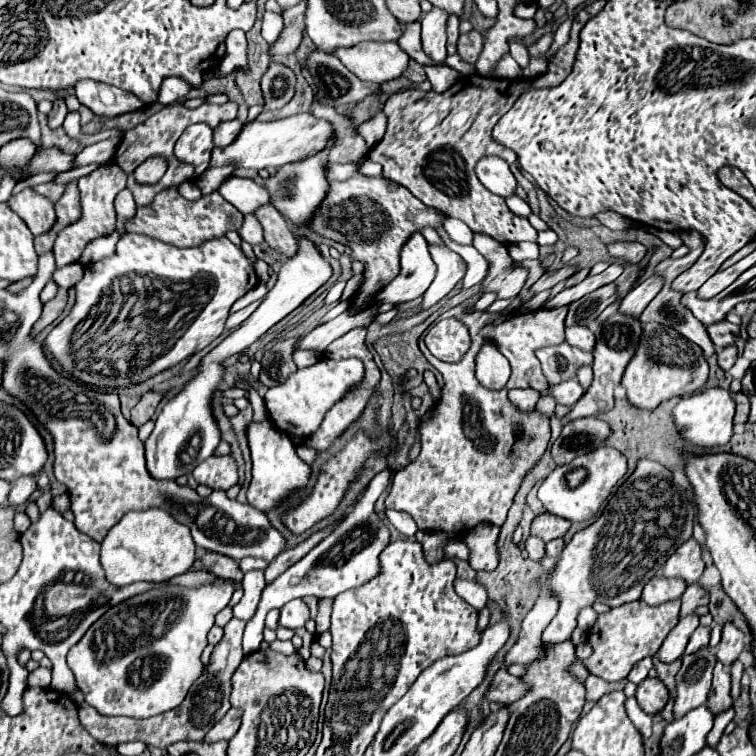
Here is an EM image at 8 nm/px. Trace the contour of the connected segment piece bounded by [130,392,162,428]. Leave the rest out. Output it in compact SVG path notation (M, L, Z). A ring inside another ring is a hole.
M148 392L148 394L144 394L144 396L140 398L140 402L134 406L130 422L132 422L136 428L140 428L144 422L148 422L148 420L154 416L156 406L160 404L160 400L162 400L162 394L158 394L158 392Z

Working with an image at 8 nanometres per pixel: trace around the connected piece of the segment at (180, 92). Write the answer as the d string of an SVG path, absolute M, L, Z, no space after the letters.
M166 78L162 82L162 86L160 86L157 101L164 106L170 106L170 104L182 100L188 94L188 90L190 90L190 86L184 80L180 80L180 78Z

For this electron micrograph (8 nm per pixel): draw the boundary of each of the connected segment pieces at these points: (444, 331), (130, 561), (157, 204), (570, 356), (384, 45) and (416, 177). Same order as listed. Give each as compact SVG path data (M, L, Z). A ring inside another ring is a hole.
M444 318L428 328L425 344L435 357L453 363L467 352L471 339L466 326L458 318Z
M152 508L146 512L128 512L102 540L102 568L106 572L106 580L114 586L128 586L138 580L146 582L164 582L170 576L178 576L192 568L194 542L190 536L190 528L176 522L164 510Z
M170 188L166 192L160 192L154 202L146 208L138 208L136 216L128 220L128 232L132 234L146 234L156 240L162 240L172 246L198 246L200 242L222 238L230 230L238 230L242 226L242 212L234 208L230 202L226 202L218 192L206 194L196 202L184 200L176 188Z
M562 342L560 346L540 348L536 352L536 356L542 362L544 376L548 378L550 384L572 380L572 378L576 378L578 368L590 366L594 362L590 352L582 352L566 342Z
M360 42L350 48L336 48L332 54L356 78L374 84L398 78L410 60L396 42Z
M466 76L460 80L460 90L450 98L448 114L434 128L424 130L422 116L426 112L418 110L418 102L412 108L406 106L406 90L396 92L382 108L388 118L386 134L370 150L368 158L382 164L384 178L402 184L420 202L440 208L448 216L462 220L472 232L488 234L502 244L514 244L520 240L536 242L536 230L528 224L528 220L514 216L506 208L504 198L486 192L474 174L476 162L484 156L516 160L512 150L492 140L494 124L516 100L512 82L508 80L496 80L492 76Z

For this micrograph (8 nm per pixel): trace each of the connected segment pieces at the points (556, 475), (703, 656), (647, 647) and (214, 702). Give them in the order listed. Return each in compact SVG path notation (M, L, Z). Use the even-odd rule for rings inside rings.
M600 446L588 454L582 454L578 458L574 458L570 464L564 464L564 466L558 466L540 486L538 490L538 498L540 502L544 504L544 508L554 514L554 516L560 516L560 518L566 518L570 522L586 522L590 518L594 518L600 510L600 506L604 504L604 500L612 494L612 488L620 482L620 478L624 478L624 474L628 472L628 462L626 462L626 456L622 456L622 452L618 452L616 448L610 448L610 446ZM578 468L584 468L588 474L586 478L576 486L576 488L570 488L568 484L568 474L578 470Z
M708 648L682 656L682 666L676 674L676 700L672 708L674 720L708 702L714 664L716 656Z
M636 600L612 608L608 614L600 614L598 622L592 628L592 636L588 636L588 640L594 646L594 654L588 660L584 660L584 664L588 666L590 672L598 674L606 682L624 680L638 660L654 656L658 652L668 632L678 624L678 612L680 600L662 604L658 608L650 608L646 602Z
M232 618L224 626L224 638L214 646L214 652L210 656L210 664L204 668L202 676L198 682L194 682L184 698L184 702L164 714L158 714L154 718L146 720L136 720L136 718L126 718L126 716L104 716L99 714L95 708L90 708L86 702L78 708L78 716L82 726L88 733L108 746L118 746L124 742L134 742L140 740L146 746L156 746L156 748L168 748L174 742L180 740L202 740L206 732L220 722L226 712L230 710L230 694L232 694L232 674L238 668L238 664L244 658L242 652L242 632L244 632L244 622L238 618Z

